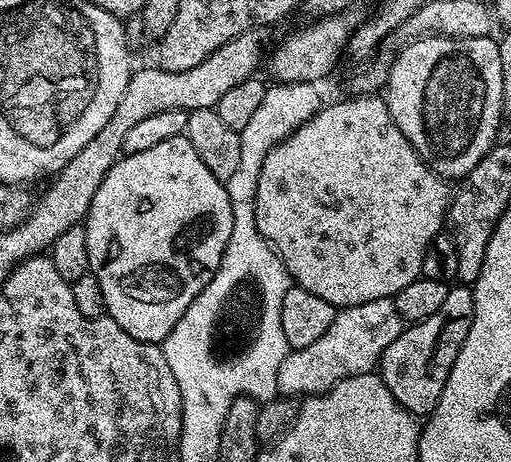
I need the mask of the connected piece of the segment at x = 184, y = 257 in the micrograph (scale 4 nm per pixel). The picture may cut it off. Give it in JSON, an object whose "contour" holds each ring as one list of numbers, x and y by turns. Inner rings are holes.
{"contour":[[185,134,176,137,168,137,168,141,160,141,160,145,152,145,152,149,144,149,144,153,123,154,116,163,108,169,96,195,92,198,91,207,86,213,84,220,86,236,88,237,88,261,90,262,89,274,95,275,100,281,100,289,104,292,104,305,106,306,106,315,124,329,136,341,145,343,162,344,172,333,176,321,184,315,184,309,192,303,195,297,208,285,220,265,224,255,224,249,228,245,228,237,232,237,232,201,228,197,228,189,219,179,212,177,208,170,208,165,200,161,196,149,192,149,192,141,186,139]]}

